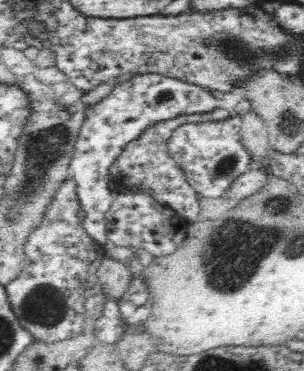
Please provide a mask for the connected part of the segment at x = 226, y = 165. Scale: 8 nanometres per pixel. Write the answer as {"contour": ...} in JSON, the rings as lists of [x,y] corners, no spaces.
{"contour":[[[235,115],[223,121],[181,125],[169,138],[170,157],[200,197],[223,196],[239,175],[250,170],[252,160],[241,143],[241,125],[242,119]]]}

